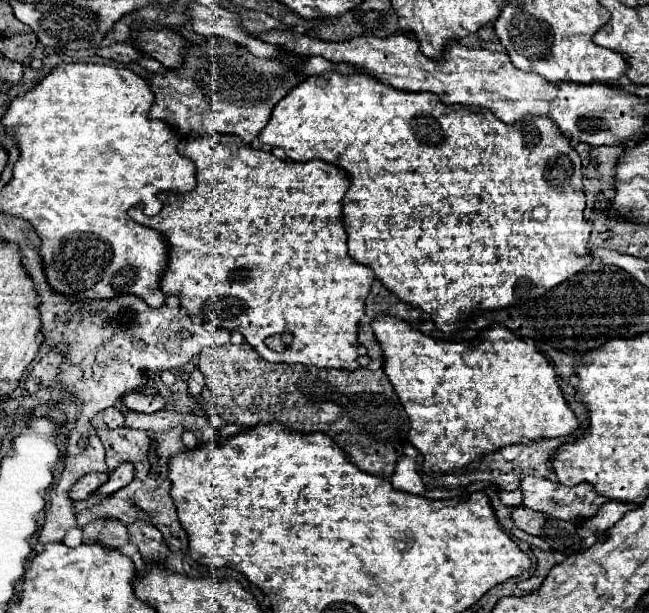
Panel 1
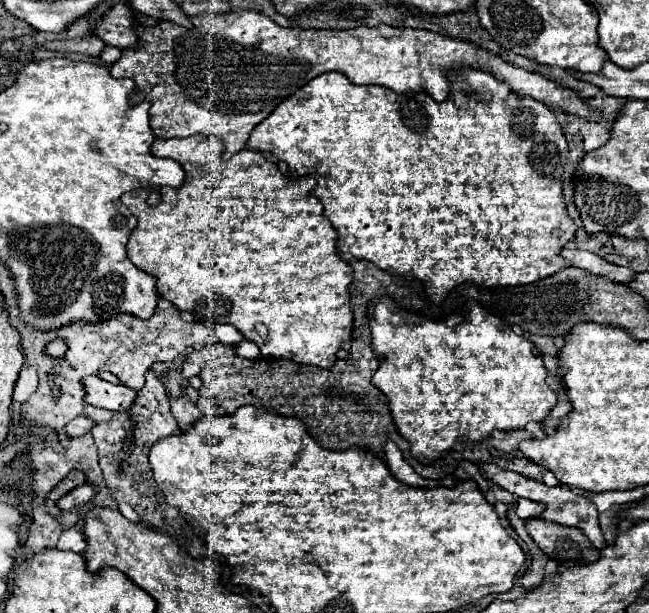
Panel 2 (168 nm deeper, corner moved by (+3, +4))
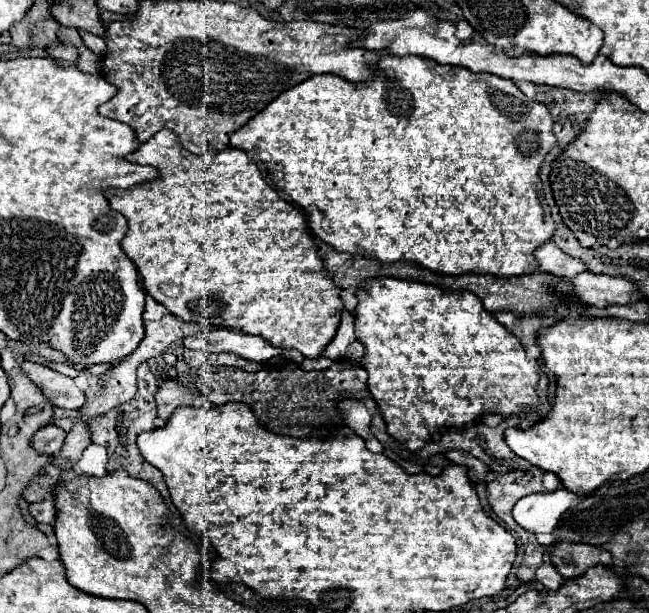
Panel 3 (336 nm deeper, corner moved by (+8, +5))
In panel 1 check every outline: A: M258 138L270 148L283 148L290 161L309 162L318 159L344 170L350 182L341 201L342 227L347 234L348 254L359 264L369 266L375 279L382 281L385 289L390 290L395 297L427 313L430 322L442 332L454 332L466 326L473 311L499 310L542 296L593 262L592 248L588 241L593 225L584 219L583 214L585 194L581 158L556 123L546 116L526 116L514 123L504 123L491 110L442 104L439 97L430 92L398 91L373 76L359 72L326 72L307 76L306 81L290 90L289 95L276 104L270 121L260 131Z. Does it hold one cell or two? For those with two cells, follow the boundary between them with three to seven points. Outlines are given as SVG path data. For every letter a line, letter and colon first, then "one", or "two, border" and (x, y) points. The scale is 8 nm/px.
A: one

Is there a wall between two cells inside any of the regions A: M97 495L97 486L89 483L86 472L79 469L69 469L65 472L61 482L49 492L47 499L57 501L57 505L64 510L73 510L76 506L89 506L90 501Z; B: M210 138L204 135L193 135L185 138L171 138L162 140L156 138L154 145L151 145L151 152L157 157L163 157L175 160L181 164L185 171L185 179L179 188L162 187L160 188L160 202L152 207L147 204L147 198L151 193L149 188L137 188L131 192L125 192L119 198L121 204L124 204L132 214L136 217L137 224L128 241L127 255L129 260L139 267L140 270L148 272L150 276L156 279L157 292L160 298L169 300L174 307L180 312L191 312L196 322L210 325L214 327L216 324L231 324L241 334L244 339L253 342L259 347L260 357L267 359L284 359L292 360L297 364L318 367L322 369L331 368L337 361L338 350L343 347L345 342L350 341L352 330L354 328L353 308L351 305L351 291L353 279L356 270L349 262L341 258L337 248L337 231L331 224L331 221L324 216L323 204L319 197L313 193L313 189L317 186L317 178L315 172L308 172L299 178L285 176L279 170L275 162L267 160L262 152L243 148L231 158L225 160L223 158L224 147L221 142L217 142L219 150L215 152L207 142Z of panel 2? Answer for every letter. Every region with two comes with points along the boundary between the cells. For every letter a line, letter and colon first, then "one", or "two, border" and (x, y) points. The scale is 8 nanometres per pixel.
A: two, border (87, 481), (71, 489), (57, 501)
B: one

